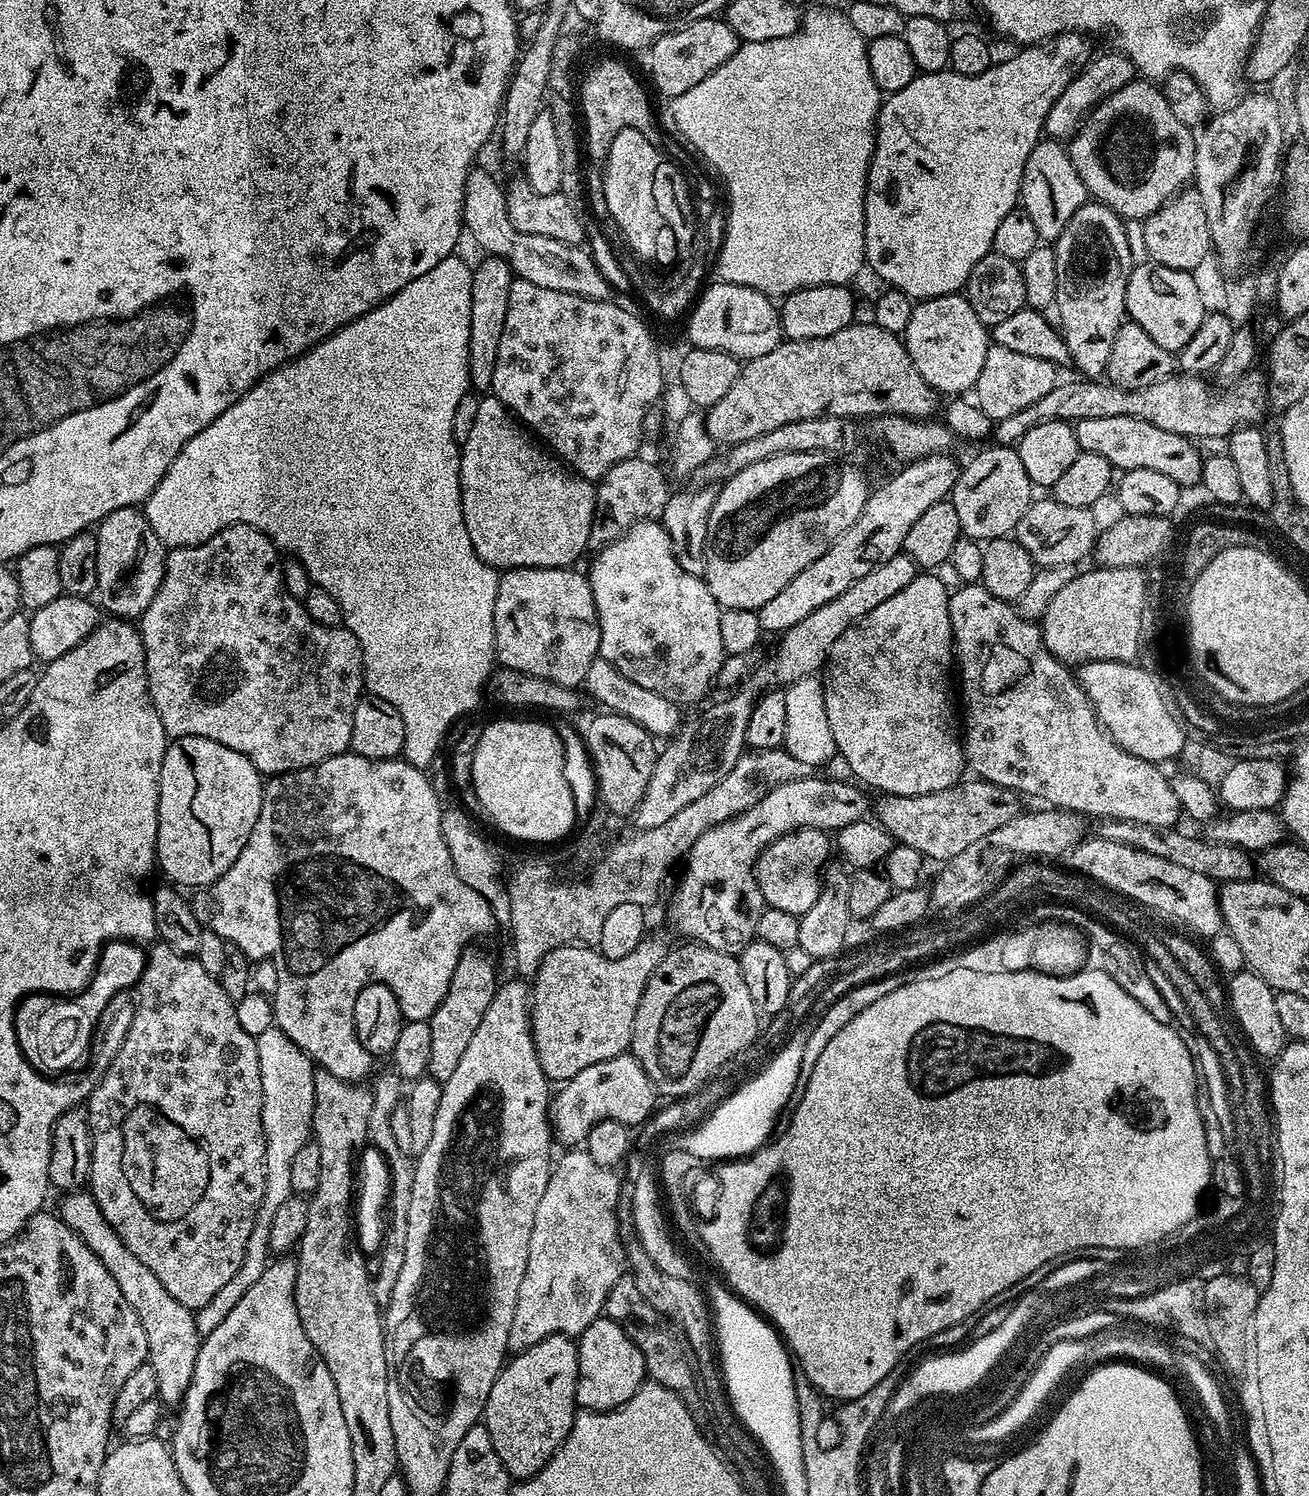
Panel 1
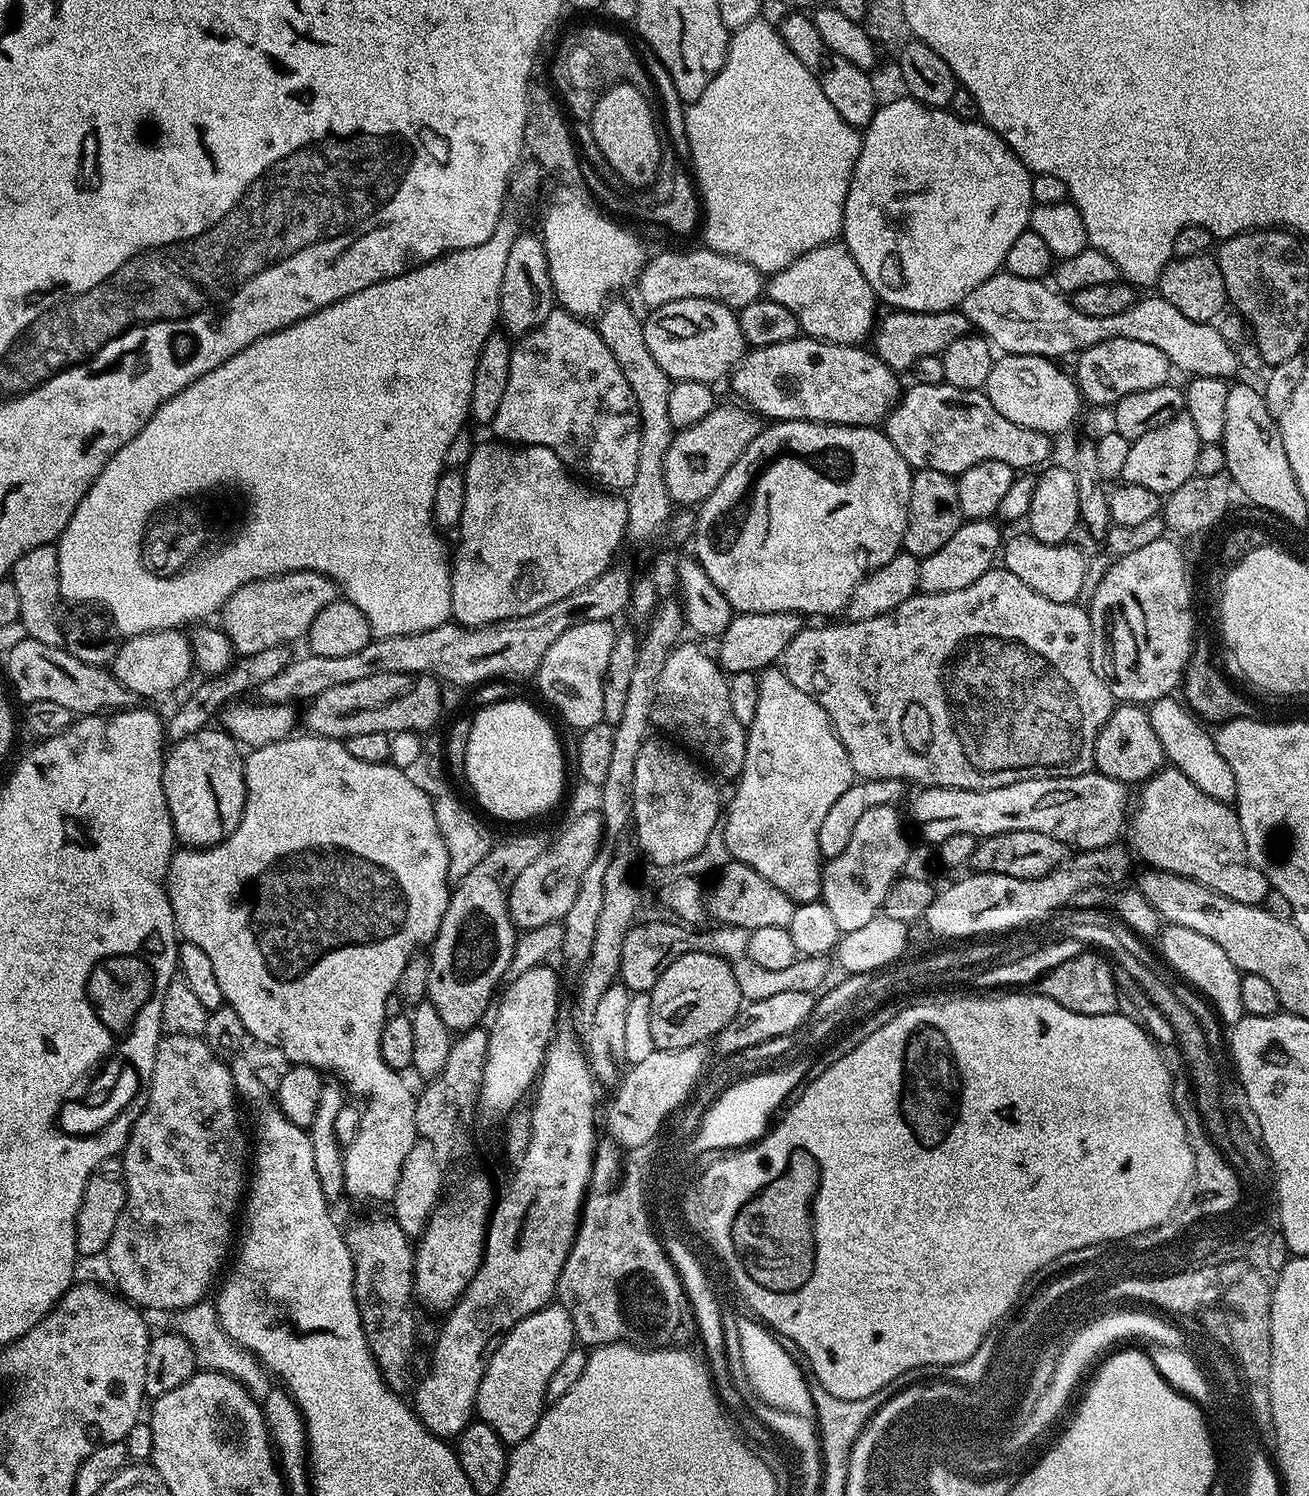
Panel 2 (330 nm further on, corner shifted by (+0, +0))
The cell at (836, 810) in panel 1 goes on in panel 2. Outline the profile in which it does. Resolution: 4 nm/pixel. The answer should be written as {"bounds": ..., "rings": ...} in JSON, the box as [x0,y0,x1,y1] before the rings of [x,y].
{"bounds":[912,770,1130,850],"rings":[[[1095,770],[1077,776],[1058,778],[1030,778],[1022,782],[1010,782],[1010,786],[998,786],[990,790],[962,790],[961,788],[920,788],[912,800],[912,820],[920,831],[919,839],[938,846],[954,834],[970,834],[977,838],[997,836],[1014,830],[1034,830],[1038,834],[1050,834],[1058,842],[1072,850],[1101,848],[1117,843],[1126,828],[1130,816],[1129,789],[1119,780],[1102,775]]]}

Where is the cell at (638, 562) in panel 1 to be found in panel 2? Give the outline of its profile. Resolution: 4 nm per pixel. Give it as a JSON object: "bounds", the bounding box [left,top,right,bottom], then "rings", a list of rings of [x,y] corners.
{"bounds":[652,642,746,782],"rings":[[[681,642],[666,658],[666,666],[662,666],[662,674],[658,674],[652,723],[657,729],[660,727],[662,731],[677,736],[685,749],[693,748],[688,750],[695,753],[721,781],[732,782],[739,777],[746,758],[746,725],[734,718],[728,676],[724,669],[703,653],[699,643]]]}

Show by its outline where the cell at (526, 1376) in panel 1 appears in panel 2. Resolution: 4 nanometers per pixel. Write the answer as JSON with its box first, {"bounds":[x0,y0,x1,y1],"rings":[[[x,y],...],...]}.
{"bounds":[475,1302,576,1445],"rings":[[[552,1302],[522,1318],[522,1322],[506,1334],[500,1348],[494,1350],[478,1386],[475,1415],[489,1424],[505,1445],[522,1443],[534,1426],[538,1426],[546,1407],[546,1386],[550,1386],[554,1370],[558,1370],[575,1340],[576,1331],[570,1322],[570,1314],[559,1303]]]}

